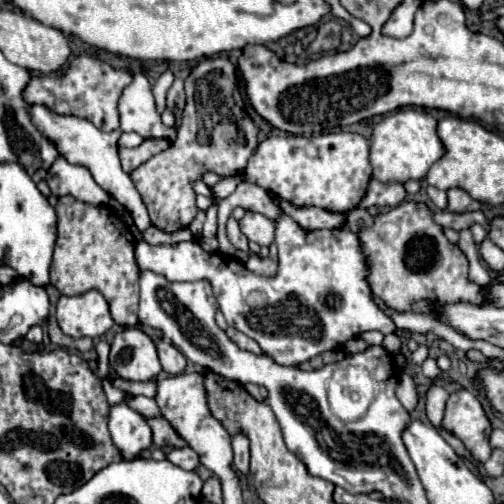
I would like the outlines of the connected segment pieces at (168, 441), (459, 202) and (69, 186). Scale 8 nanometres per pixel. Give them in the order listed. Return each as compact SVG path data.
M156 416L152 420L148 420L150 428L152 428L152 440L158 448L166 446L168 450L172 448L182 448L186 446L186 442L176 434L176 430L168 424L168 420L164 420L162 416Z
M462 188L448 190L448 210L452 212L468 212L468 210L484 210L484 204L474 200Z
M62 156L56 158L52 168L48 170L46 182L52 190L54 196L66 196L72 194L74 198L86 202L86 204L96 204L96 206L106 206L108 204L108 192L104 192L92 178L92 174L82 168L74 166Z

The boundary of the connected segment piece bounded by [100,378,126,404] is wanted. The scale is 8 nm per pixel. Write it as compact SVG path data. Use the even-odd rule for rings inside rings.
M100 378L100 382L102 382L104 394L106 394L106 398L108 398L108 402L110 402L110 404L120 404L120 402L124 402L124 396L126 396L126 392L124 392L124 390L114 388L114 386L112 386L108 380L104 380L104 378Z

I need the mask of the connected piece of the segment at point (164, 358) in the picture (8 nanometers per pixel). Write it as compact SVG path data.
M156 340L156 348L158 348L162 370L166 370L172 376L184 372L186 358L184 358L184 354L176 346L172 346L170 342L164 342L164 340Z

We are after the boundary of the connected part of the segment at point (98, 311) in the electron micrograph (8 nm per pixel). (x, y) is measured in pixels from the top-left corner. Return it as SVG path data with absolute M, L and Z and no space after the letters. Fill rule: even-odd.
M88 290L80 296L60 296L56 318L62 332L72 338L100 338L114 326L108 302L98 290Z

